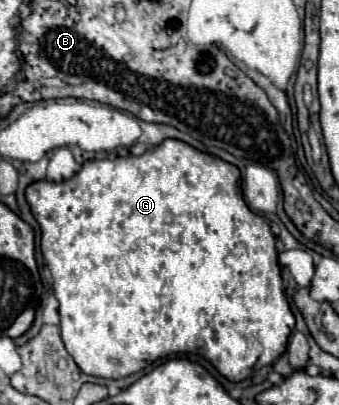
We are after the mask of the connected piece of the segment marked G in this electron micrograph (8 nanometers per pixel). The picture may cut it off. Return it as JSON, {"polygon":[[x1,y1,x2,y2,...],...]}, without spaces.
{"polygon":[[170,138,140,156,128,154,124,158,118,156,112,160,86,160,82,168,64,182,32,182,26,188,26,200,42,230,40,250,52,274,52,288,58,300,62,340,68,354,74,358,76,366,82,372,102,378,124,378,144,370,158,358,166,358,172,354,200,354,208,358,222,376,232,382,240,382,248,378,254,370,272,364,284,354,288,336,294,330,294,314,288,306,280,280,276,240,270,232,270,226,246,206,240,188,240,170,234,164,224,162,212,154,200,152,182,140]]}

